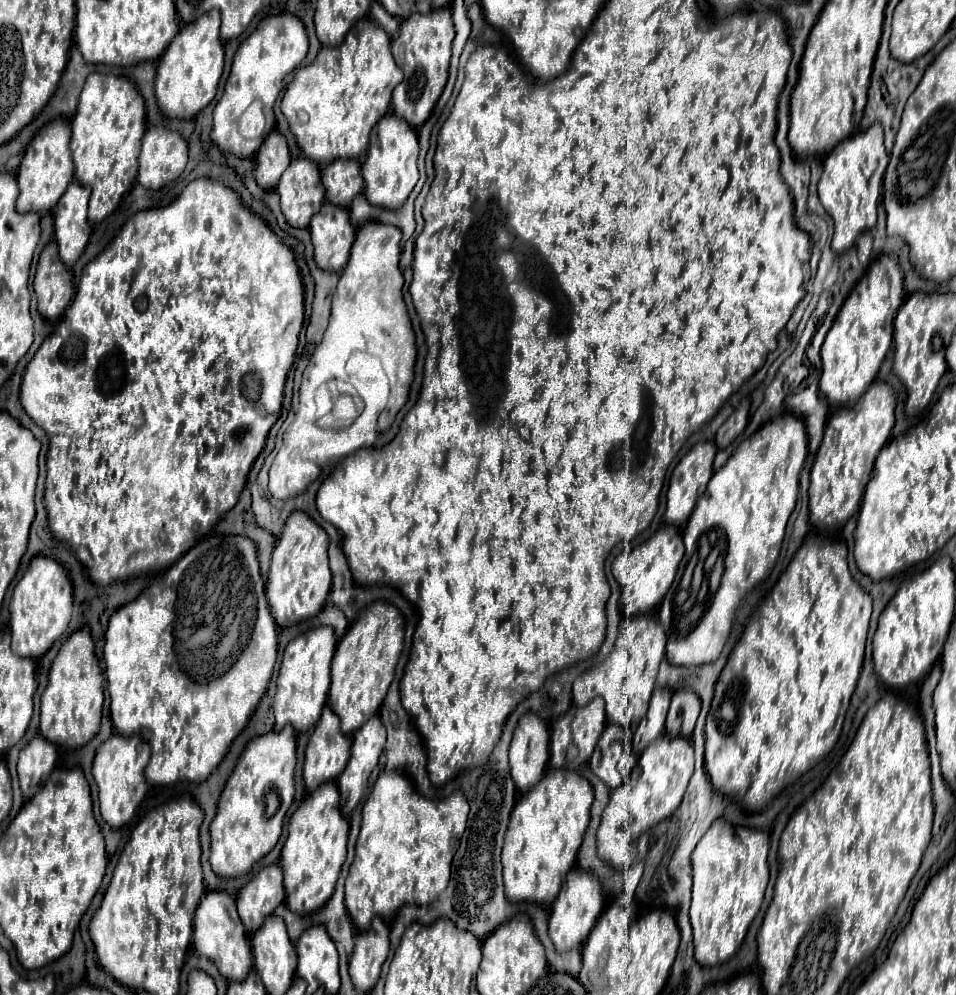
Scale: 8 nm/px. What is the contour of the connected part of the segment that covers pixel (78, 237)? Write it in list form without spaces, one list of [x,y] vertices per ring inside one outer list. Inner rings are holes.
[[[72,182],[56,206],[56,242],[60,258],[68,268],[80,258],[92,232],[86,218],[90,192],[88,186]]]

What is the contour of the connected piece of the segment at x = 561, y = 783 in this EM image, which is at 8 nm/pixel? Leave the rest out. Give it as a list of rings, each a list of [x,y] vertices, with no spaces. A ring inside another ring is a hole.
[[[548,770],[546,776],[518,800],[502,848],[504,888],[510,902],[554,902],[562,880],[576,866],[576,852],[590,822],[592,802],[590,782],[572,770]]]

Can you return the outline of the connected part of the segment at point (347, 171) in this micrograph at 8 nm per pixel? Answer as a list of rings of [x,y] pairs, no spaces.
[[[338,158],[336,162],[328,164],[322,170],[322,182],[326,188],[326,200],[340,208],[350,208],[354,196],[358,196],[364,188],[360,164],[348,158]]]

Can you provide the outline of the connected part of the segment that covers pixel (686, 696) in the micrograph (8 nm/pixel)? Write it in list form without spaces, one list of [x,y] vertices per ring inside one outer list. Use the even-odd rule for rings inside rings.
[[[678,690],[666,718],[666,734],[670,738],[690,738],[696,718],[700,714],[700,698],[692,690]]]

